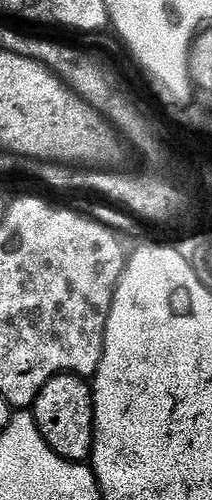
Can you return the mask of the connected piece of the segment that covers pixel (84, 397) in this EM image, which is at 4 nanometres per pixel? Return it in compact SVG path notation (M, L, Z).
M61 373L50 380L34 400L32 412L46 445L66 461L86 463L94 452L94 391L85 377Z

